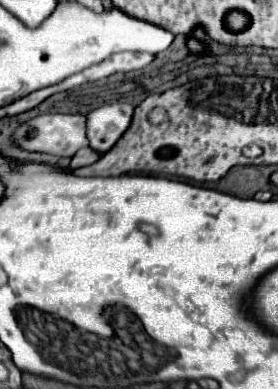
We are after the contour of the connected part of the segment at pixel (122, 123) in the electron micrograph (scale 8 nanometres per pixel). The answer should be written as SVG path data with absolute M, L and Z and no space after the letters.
M111 103L101 109L93 109L87 115L87 139L91 149L107 153L117 139L127 131L133 117L131 103Z

